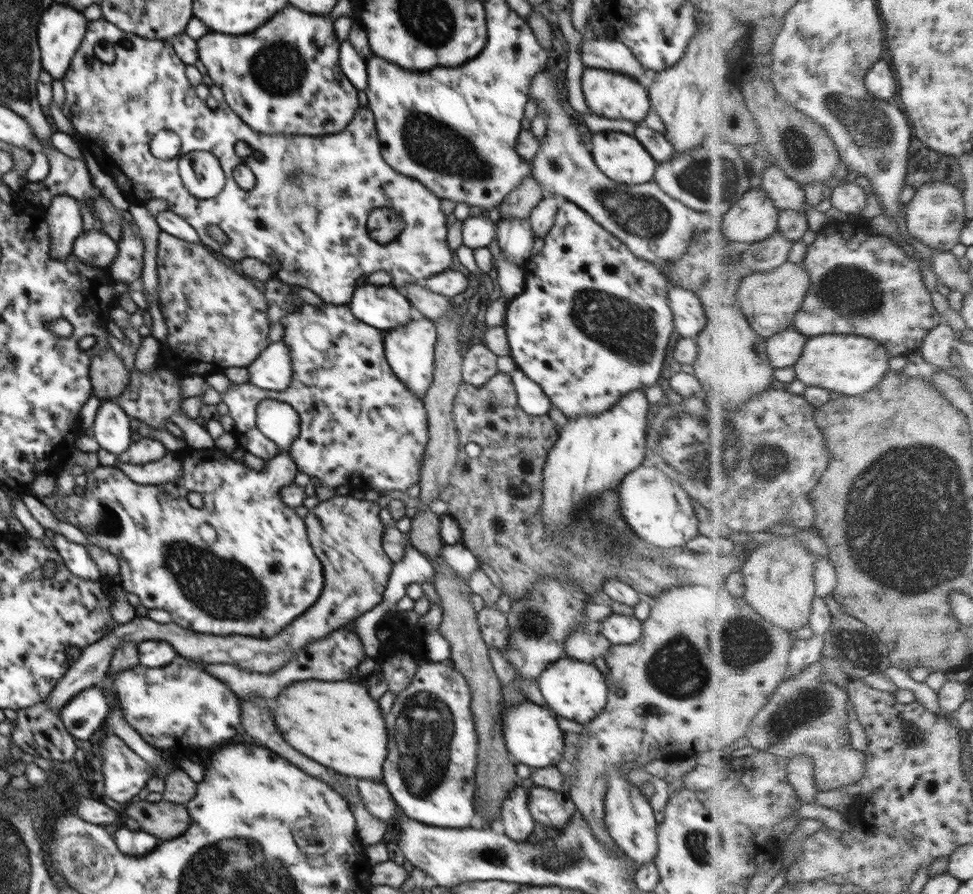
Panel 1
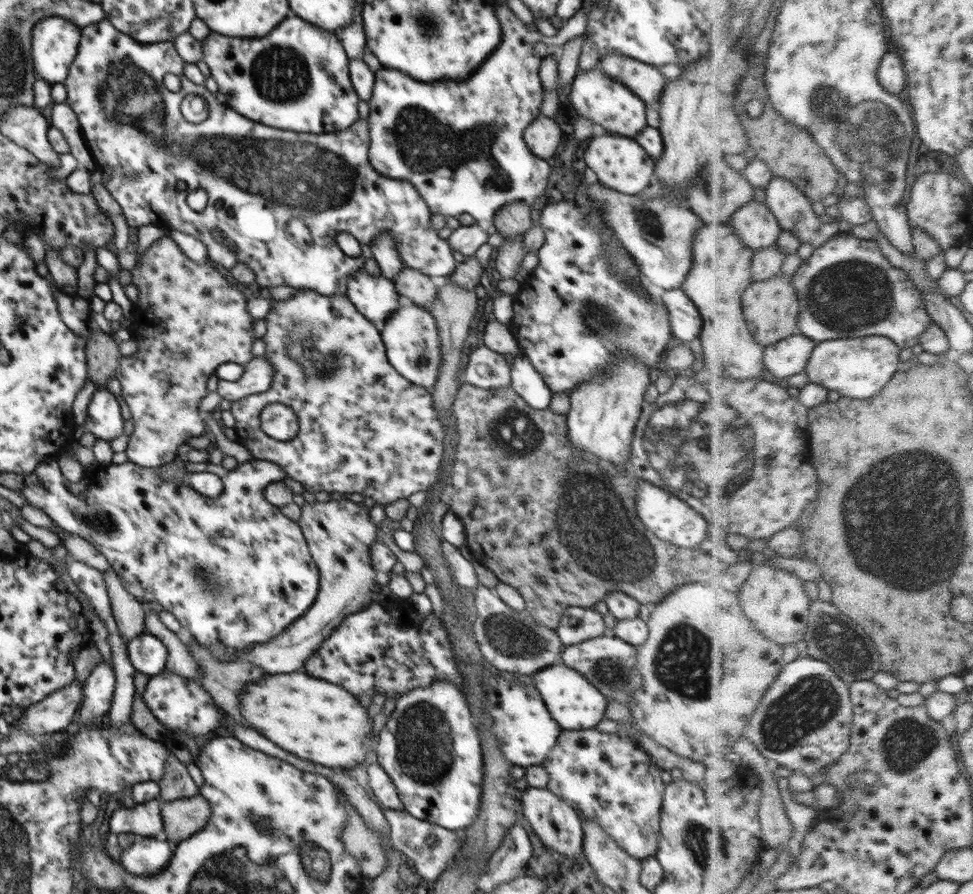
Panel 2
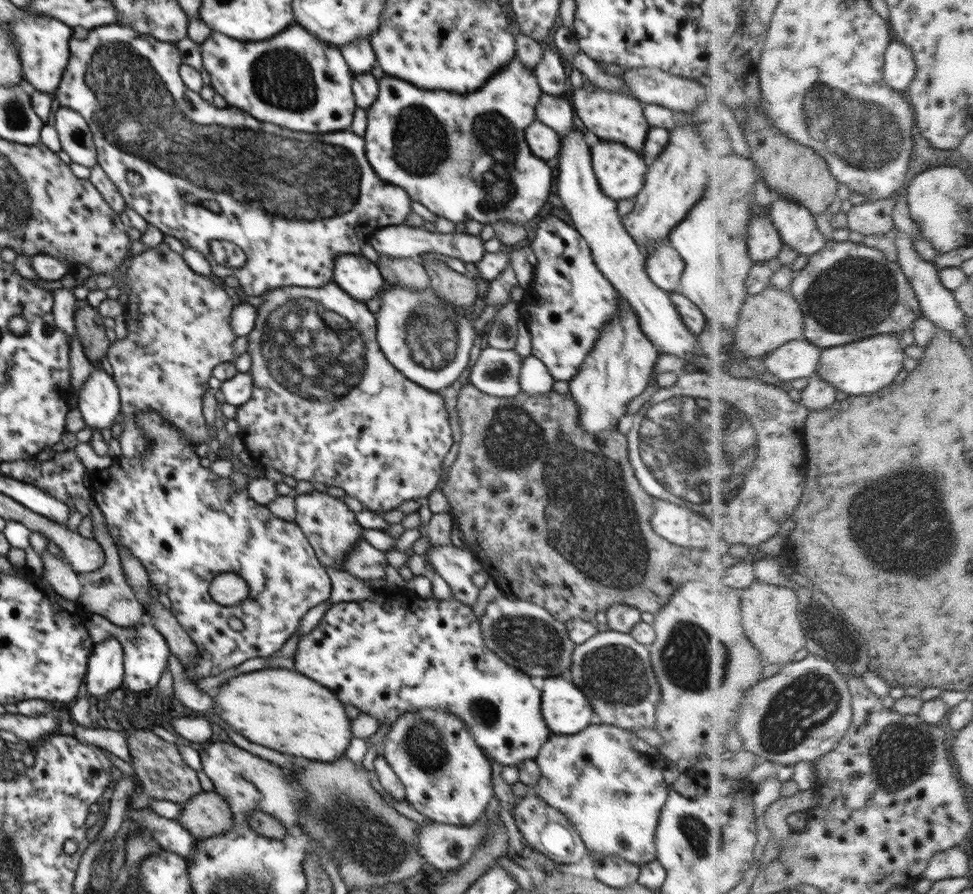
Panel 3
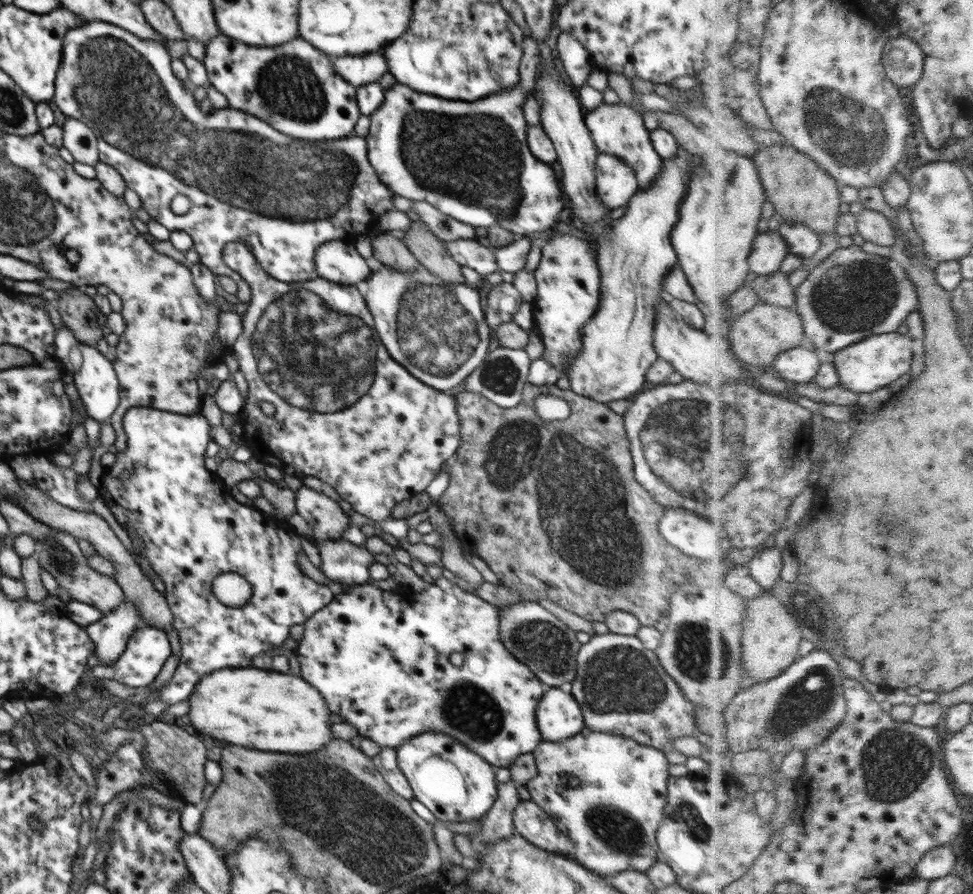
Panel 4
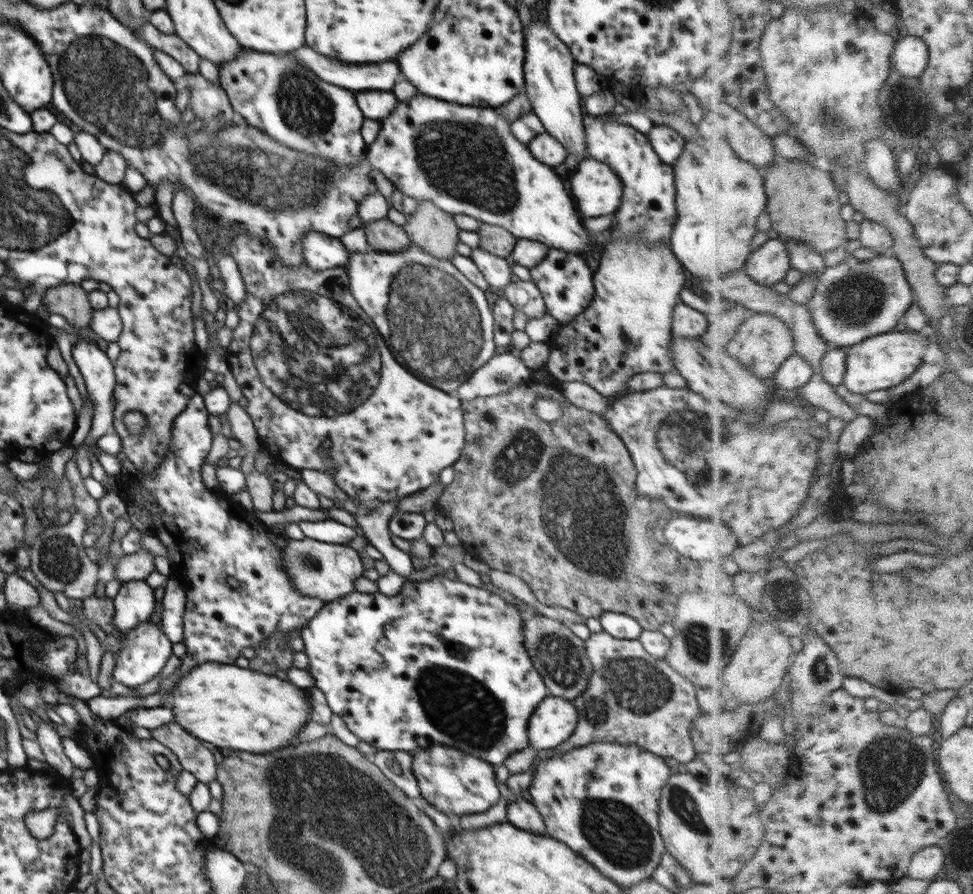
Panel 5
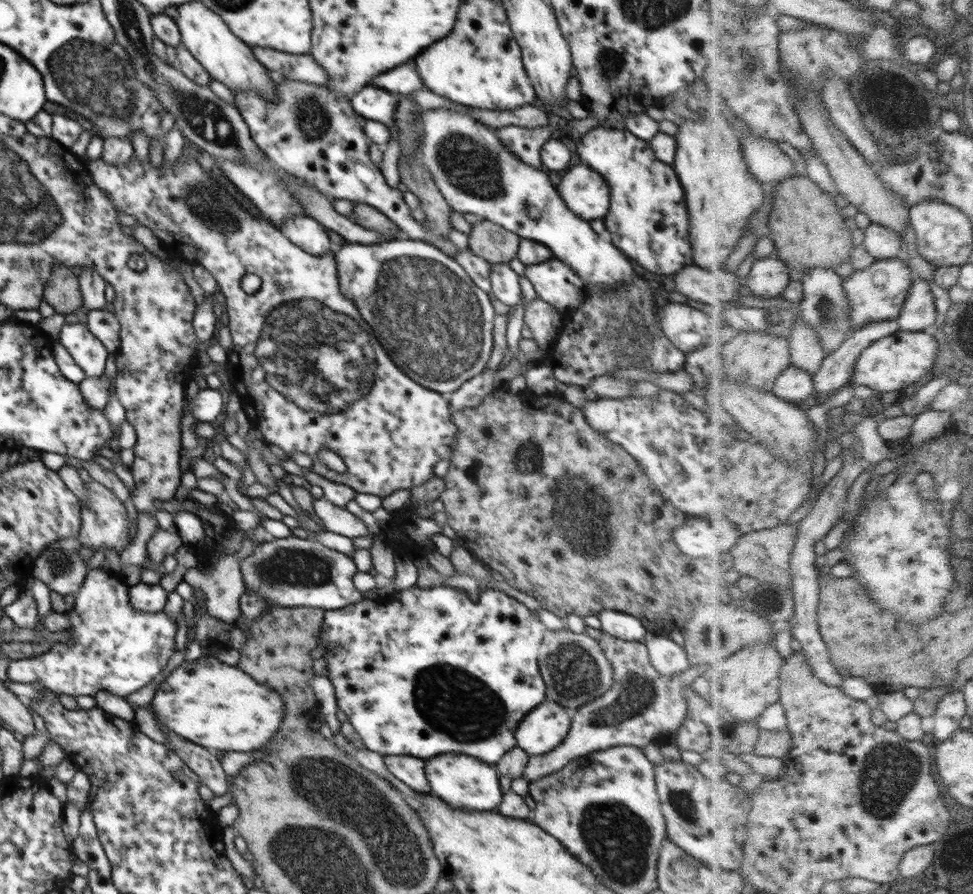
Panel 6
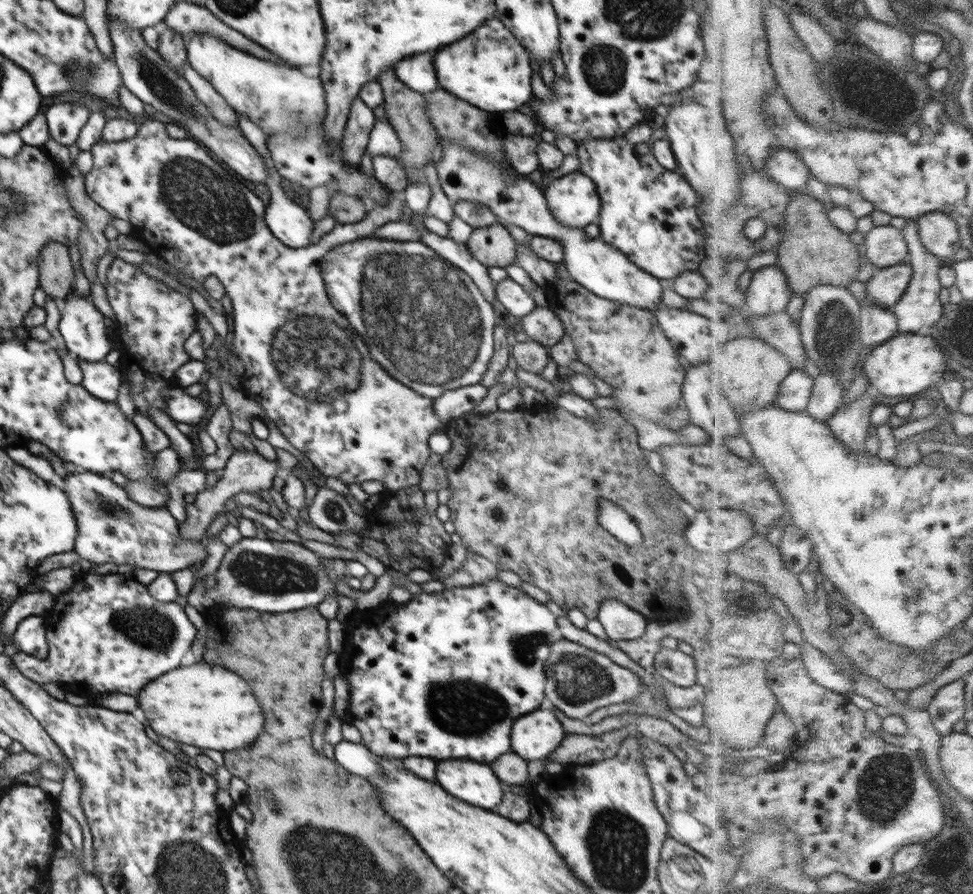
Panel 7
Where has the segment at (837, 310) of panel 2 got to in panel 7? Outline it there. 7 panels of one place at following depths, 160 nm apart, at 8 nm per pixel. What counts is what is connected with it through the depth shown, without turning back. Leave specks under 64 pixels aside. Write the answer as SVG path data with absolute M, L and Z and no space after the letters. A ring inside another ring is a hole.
M909 261L889 268L878 268L874 279L868 282L866 305L878 303L895 308L909 289L914 274L915 270Z

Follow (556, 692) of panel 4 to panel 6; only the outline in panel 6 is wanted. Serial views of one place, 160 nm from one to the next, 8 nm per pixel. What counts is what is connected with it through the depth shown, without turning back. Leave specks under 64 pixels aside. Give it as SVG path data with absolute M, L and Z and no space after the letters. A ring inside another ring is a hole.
M554 701L539 704L516 727L514 735L517 748L529 756L551 752L567 738L570 725L566 707Z

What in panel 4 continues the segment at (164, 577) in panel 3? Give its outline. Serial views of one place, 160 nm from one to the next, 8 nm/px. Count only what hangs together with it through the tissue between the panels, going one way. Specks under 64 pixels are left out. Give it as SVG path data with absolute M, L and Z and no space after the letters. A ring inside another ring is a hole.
M133 407L125 412L122 427L127 436L127 447L126 450L116 453L117 459L112 466L104 468L101 476L101 485L98 487L99 496L103 498L117 522L126 530L130 538L133 538L134 535L141 538L144 549L140 554L146 558L151 564L152 570L160 575L165 584L165 599L174 618L174 630L177 632L181 642L181 652L174 675L159 686L157 693L153 696L153 700L163 700L163 702L170 705L178 704L192 694L194 686L198 684L198 680L204 678L206 674L210 674L214 670L220 670L220 668L251 667L254 662L259 661L262 653L281 648L285 640L290 637L290 628L294 625L306 623L315 613L318 613L318 610L322 610L322 608L330 604L337 590L334 586L316 583L304 575L296 562L298 551L301 550L304 553L302 545L300 545L300 535L293 530L288 521L280 520L278 522L274 515L263 513L255 507L249 507L236 501L230 495L229 489L225 486L224 482L219 481L213 471L209 471L204 467L206 446L210 444L212 439L212 428L201 413L185 415L145 407ZM226 572L239 574L251 584L251 598L248 606L236 608L224 606L214 596L213 580Z

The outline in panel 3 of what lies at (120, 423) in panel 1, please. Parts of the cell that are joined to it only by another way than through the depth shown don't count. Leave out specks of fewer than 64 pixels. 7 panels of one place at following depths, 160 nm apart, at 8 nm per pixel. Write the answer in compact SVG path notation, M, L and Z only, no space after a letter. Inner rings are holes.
M94 367L79 390L78 409L85 426L92 430L105 430L114 425L122 404L119 388L113 375L102 367Z

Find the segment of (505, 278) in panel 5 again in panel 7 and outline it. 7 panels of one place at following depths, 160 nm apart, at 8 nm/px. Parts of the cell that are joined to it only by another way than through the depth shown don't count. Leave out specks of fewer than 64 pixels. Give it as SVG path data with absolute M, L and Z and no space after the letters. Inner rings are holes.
M510 278L496 283L495 293L504 305L505 313L517 318L524 318L536 307L533 295Z

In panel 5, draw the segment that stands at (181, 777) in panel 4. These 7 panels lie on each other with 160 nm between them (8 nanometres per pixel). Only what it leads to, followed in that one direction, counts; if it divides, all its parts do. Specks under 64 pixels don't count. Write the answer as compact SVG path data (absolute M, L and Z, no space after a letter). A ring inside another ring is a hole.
M169 722L151 729L152 739L164 744L177 756L184 771L191 772L208 785L217 778L214 754L202 742L196 742L177 722Z

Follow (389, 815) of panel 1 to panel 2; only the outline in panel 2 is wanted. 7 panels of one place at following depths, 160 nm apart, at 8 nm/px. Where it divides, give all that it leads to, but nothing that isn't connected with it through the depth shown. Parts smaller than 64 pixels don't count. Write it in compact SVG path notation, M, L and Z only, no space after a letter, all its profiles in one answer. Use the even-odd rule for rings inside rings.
M372 764L372 766L366 767L370 788L378 799L376 802L389 809L402 810L404 805L396 790L396 785L390 775L383 769L383 766Z

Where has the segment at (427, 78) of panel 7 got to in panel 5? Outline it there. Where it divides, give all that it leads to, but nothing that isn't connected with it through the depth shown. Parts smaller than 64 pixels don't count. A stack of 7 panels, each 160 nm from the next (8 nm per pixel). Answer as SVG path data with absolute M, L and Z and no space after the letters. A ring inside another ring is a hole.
M308 46L293 51L293 58L302 66L307 66L318 78L354 92L391 91L401 73L401 68L395 61L346 64L338 59L318 54Z

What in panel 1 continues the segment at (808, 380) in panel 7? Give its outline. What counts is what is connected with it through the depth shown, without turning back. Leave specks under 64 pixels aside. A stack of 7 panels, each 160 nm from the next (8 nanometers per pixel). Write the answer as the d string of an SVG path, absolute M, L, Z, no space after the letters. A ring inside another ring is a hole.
M798 328L783 330L767 339L769 355L775 368L796 366L808 346L809 336Z

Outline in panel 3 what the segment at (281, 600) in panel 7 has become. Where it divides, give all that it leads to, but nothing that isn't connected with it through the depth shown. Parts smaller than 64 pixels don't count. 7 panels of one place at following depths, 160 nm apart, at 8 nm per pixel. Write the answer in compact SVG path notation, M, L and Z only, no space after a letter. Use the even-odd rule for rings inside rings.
M360 539L349 553L345 554L343 570L356 578L369 580L385 576L385 551L374 548L369 542Z

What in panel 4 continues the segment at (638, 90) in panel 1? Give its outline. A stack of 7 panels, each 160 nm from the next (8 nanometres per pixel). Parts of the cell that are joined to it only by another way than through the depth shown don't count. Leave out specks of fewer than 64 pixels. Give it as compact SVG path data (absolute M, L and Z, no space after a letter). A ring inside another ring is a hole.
M602 103L585 114L585 124L589 128L599 153L610 154L624 161L636 175L637 191L650 189L652 182L662 173L662 158L654 151L648 128L644 126L642 113L625 104Z

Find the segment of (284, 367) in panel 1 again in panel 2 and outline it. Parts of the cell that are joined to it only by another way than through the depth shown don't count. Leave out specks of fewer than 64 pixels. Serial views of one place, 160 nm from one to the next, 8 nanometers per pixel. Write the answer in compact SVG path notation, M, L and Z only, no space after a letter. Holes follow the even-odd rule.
M265 355L250 359L243 367L244 372L238 380L219 379L216 391L222 399L234 402L270 388L274 369Z

